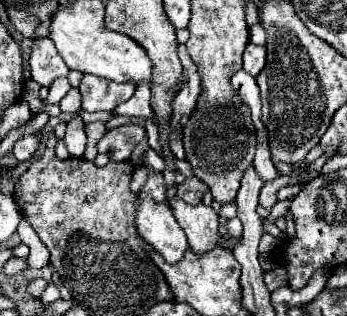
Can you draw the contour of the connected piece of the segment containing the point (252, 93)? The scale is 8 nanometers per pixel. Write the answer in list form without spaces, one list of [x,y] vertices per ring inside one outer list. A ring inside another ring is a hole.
[[[241,69],[233,75],[231,85],[237,91],[237,95],[243,99],[243,103],[247,103],[251,107],[253,125],[257,129],[257,141],[267,143],[267,127],[261,121],[261,97],[259,97],[259,87],[257,87],[255,77],[251,77],[247,71]]]

